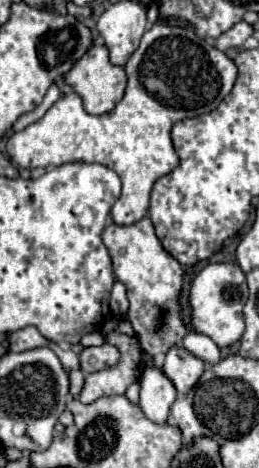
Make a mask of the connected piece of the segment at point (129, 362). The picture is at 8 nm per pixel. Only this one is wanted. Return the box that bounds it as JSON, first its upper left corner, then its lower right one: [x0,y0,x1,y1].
[79,330,143,404]

